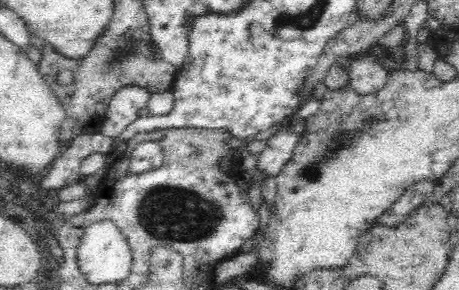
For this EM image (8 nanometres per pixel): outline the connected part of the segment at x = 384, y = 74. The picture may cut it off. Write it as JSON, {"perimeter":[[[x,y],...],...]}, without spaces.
{"perimeter":[[[365,55],[347,67],[348,86],[361,95],[377,93],[386,84],[389,75],[389,71],[371,55]]]}

